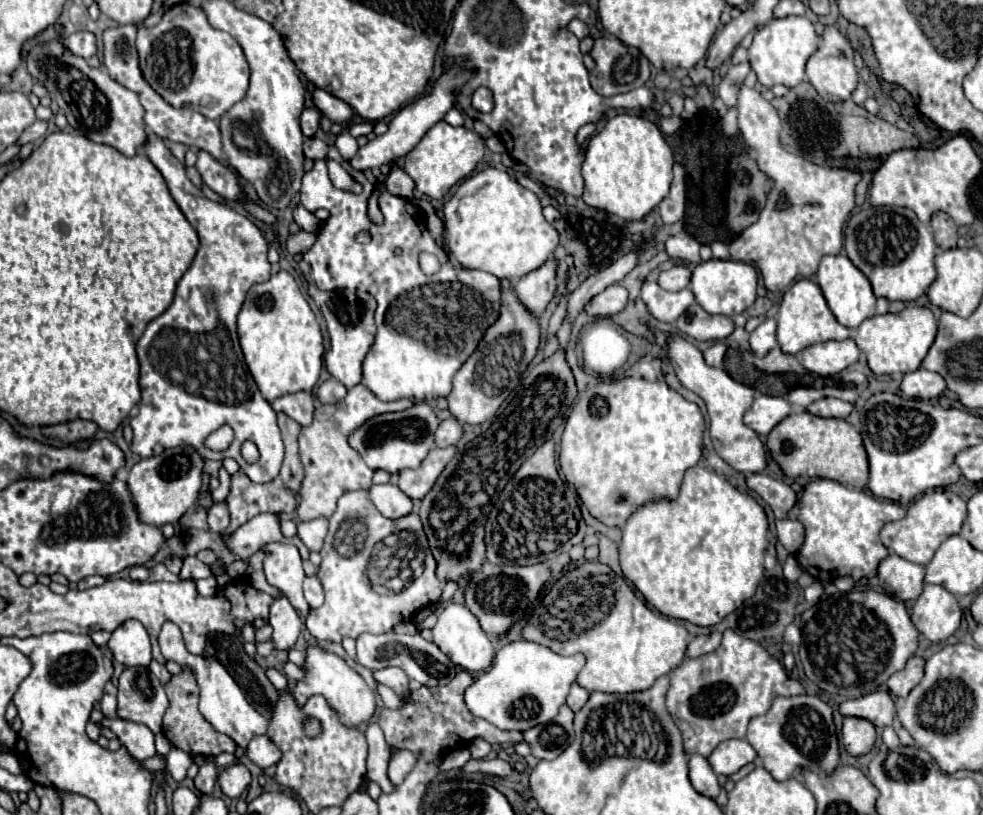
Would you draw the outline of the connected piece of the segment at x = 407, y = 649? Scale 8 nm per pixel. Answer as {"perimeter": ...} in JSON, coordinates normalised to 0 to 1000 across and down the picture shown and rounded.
{"perimeter":[[[366,778],[362,785],[364,798],[364,815],[368,815],[374,822],[387,822],[393,817],[405,817],[409,820],[417,832],[425,834],[431,842],[452,842],[464,829],[464,817],[458,812],[454,802],[448,800],[448,795],[442,788],[431,785],[427,778]]]}

